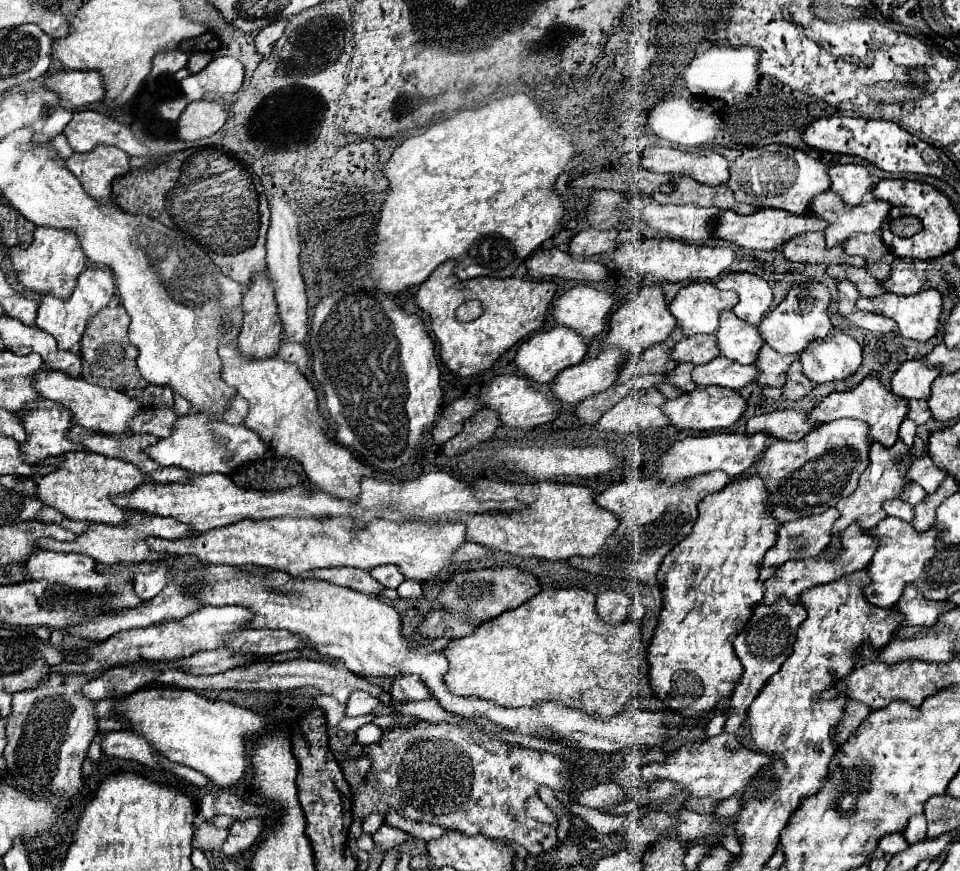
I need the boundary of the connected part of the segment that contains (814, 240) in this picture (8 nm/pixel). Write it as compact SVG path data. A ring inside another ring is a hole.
M808 232L792 238L788 244L782 246L782 252L792 262L802 264L852 264L852 266L864 266L862 256L848 256L842 246L826 248L824 232Z

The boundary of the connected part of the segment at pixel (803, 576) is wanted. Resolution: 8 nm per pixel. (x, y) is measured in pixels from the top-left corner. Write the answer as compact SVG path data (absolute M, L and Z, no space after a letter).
M852 524L848 526L846 530L840 532L840 554L828 554L828 548L824 548L818 556L814 558L806 558L806 560L788 560L784 562L772 578L766 580L766 594L764 594L764 600L762 604L772 604L778 596L786 596L788 602L798 602L798 594L802 590L808 590L812 586L818 586L818 584L826 584L826 582L834 582L838 580L842 574L848 574L848 572L856 572L856 570L862 570L868 566L868 562L872 560L874 552L876 552L876 544L878 544L878 538L872 536L868 530L862 530L860 524Z

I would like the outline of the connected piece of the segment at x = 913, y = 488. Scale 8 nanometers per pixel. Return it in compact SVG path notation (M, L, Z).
M911 482L904 488L900 494L900 499L908 502L912 506L915 506L922 502L927 496L927 493L924 489L916 483Z

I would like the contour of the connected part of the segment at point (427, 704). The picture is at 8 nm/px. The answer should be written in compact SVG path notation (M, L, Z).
M434 698L422 700L422 702L410 702L410 704L398 704L394 706L396 712L412 714L414 718L428 720L428 722L462 722L462 718L454 716L452 712L446 712Z

